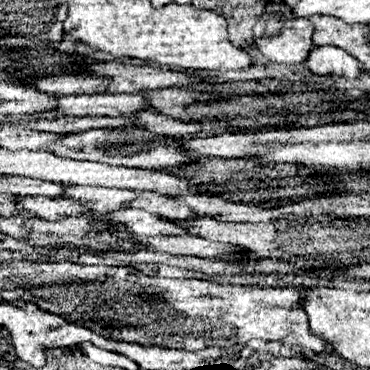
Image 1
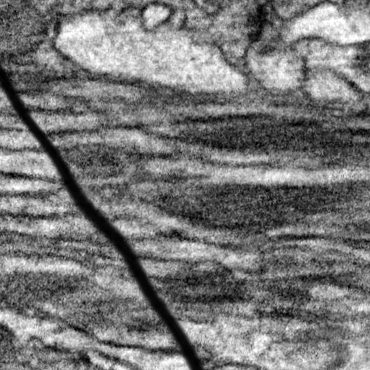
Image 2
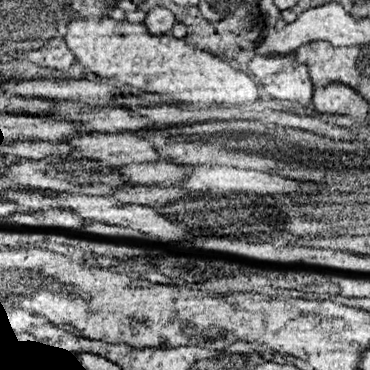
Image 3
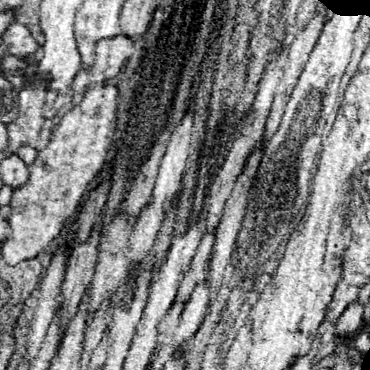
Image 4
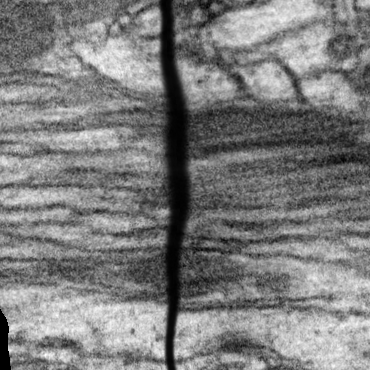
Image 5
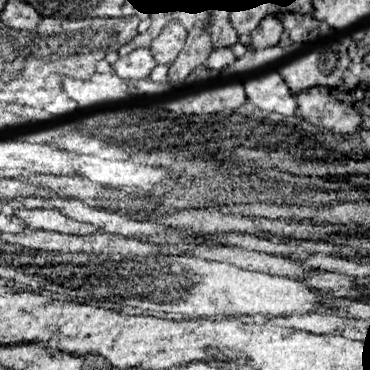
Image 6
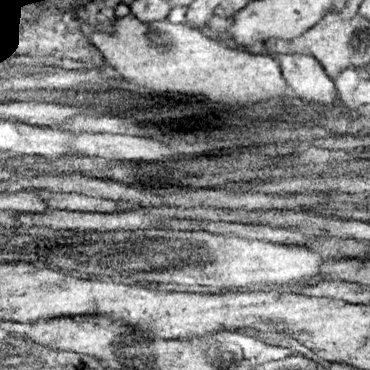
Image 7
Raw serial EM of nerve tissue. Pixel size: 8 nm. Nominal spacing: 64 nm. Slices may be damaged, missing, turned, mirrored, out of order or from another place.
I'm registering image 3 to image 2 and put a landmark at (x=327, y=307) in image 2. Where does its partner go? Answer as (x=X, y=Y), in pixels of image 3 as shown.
(x=340, y=285)

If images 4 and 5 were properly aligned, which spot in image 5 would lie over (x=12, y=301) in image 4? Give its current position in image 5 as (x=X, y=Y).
(x=35, y=60)

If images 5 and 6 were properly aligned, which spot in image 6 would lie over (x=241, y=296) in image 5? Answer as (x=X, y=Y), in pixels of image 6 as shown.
(x=226, y=309)

